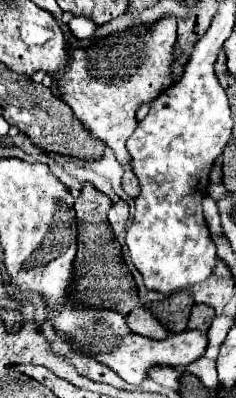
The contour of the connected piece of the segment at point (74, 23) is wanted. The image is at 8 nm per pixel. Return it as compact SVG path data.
M74 16L70 20L70 30L76 38L86 40L86 38L94 38L94 32L98 30L98 24L92 18L86 18L86 16Z

